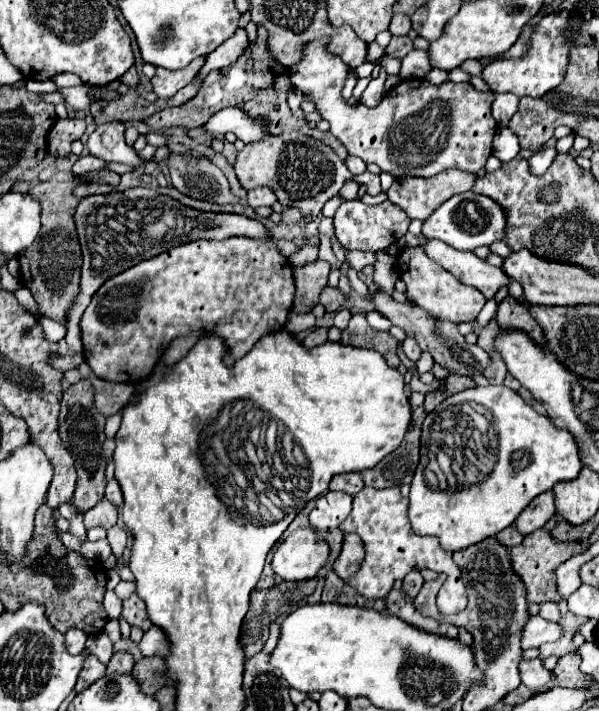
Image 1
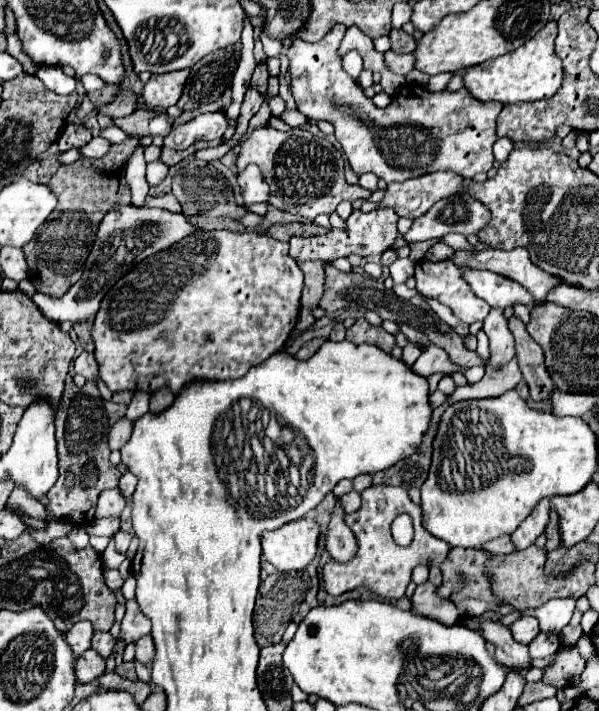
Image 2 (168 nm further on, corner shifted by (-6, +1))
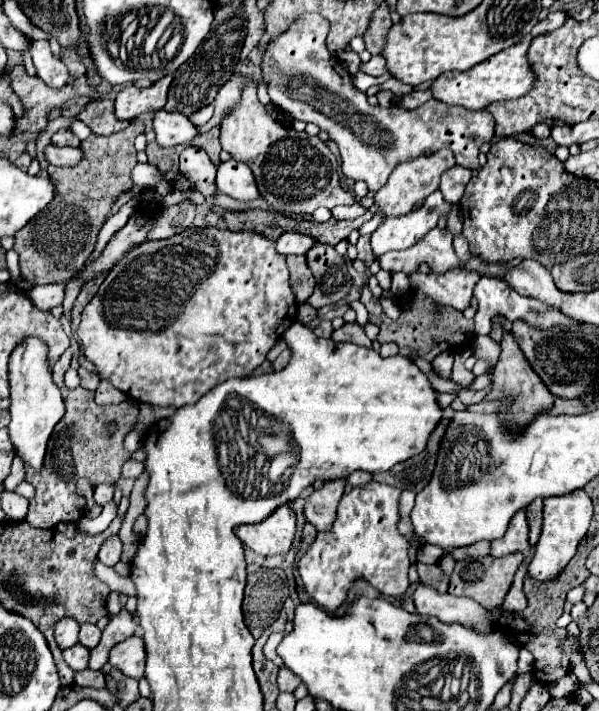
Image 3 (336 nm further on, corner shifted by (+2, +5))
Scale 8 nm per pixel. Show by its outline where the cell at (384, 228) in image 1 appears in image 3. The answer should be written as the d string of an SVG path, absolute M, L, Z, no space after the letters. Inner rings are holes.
M284 232L278 238L278 252L280 254L306 254L310 248L314 248L318 244L318 240L314 240L312 236L304 236L298 232Z

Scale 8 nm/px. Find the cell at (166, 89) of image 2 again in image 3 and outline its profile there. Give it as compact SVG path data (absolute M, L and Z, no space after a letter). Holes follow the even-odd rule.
M172 74L160 78L148 88L138 88L134 84L124 86L116 94L116 116L122 120L124 118L134 120L136 116L144 112L162 110L166 104L166 94L168 94L170 84L172 84Z

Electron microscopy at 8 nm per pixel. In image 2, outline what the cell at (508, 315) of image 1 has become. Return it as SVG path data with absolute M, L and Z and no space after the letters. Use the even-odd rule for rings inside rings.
M516 316L508 320L508 328L516 340L516 358L518 358L522 376L530 386L530 398L550 400L550 392L554 392L556 388L544 368L542 348L528 336L526 326Z

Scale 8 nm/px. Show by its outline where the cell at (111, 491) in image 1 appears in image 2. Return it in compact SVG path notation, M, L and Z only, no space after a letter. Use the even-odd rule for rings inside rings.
M126 472L126 474L120 478L118 488L120 488L120 492L122 492L124 498L130 498L130 496L134 494L134 490L136 490L136 484L138 484L138 478L136 478L132 472Z

